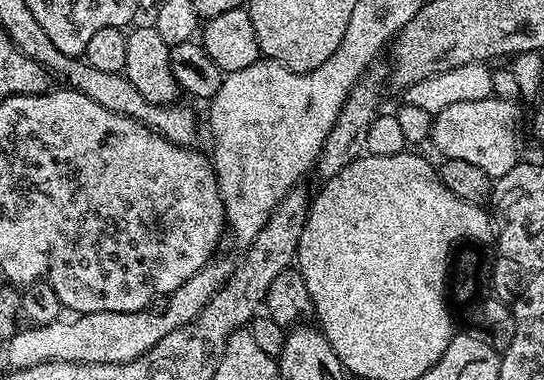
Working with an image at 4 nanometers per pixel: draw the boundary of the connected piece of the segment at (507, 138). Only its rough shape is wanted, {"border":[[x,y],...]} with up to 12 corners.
{"border":[[460,101],[430,144],[497,180],[518,165],[519,103]]}

